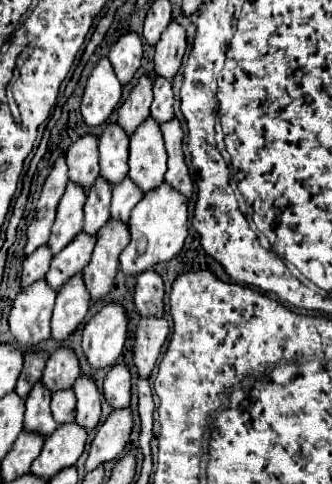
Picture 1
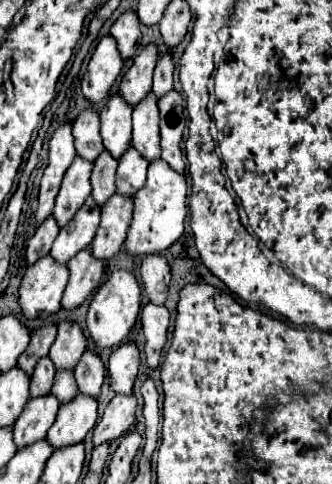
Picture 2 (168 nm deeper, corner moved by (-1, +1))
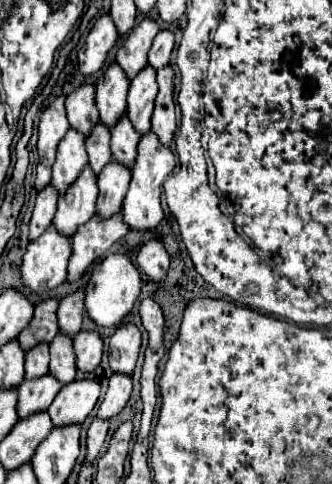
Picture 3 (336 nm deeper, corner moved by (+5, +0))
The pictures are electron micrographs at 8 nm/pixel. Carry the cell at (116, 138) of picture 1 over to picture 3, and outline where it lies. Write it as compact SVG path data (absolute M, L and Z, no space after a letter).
M110 65L96 83L96 107L100 111L100 123L112 129L126 113L126 95L130 81L120 67Z

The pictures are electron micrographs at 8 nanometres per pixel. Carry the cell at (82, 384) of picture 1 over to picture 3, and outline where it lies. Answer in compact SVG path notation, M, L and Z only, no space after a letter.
M80 331L78 337L74 337L74 351L76 351L76 367L82 373L94 373L94 369L100 365L104 343L98 333Z

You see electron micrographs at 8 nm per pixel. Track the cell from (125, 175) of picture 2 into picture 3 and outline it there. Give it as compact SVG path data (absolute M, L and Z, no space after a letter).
M126 115L112 127L110 133L112 133L112 141L110 141L112 157L116 159L116 163L132 169L136 161L136 147L138 147L140 135L134 131L134 127L130 127L130 121L126 119Z

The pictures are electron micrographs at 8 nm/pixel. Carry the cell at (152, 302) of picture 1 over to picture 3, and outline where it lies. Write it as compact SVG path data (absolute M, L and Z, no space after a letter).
M148 241L148 243L144 243L140 247L140 251L136 255L136 263L138 263L138 269L150 281L160 283L168 273L170 257L168 257L168 253L164 251L164 247L158 241Z

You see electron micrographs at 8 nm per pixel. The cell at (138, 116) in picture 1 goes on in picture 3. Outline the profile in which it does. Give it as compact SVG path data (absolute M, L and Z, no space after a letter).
M152 19L140 21L134 31L126 37L124 45L116 53L116 63L122 67L126 77L132 81L144 67L148 67L148 51L152 47L152 41L158 33L158 25Z

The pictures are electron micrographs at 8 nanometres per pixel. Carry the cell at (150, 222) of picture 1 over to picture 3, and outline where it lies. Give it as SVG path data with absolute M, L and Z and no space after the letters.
M154 133L144 135L138 143L138 157L136 163L132 167L132 181L130 181L130 189L128 195L124 199L122 205L122 215L124 215L124 223L138 233L146 233L146 231L154 231L160 227L162 219L164 219L164 209L160 203L160 193L162 193L162 185L168 179L168 175L174 171L174 155L168 147L160 147L158 137Z

